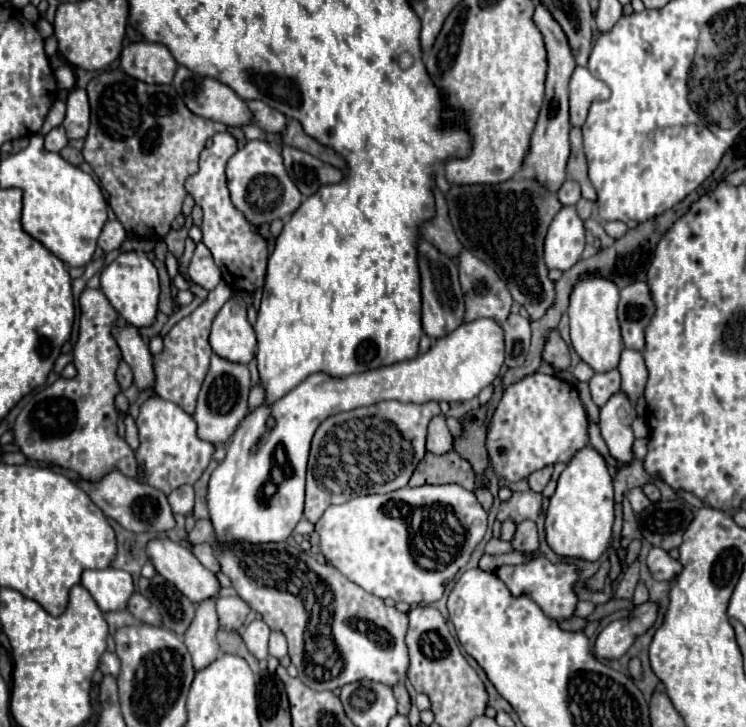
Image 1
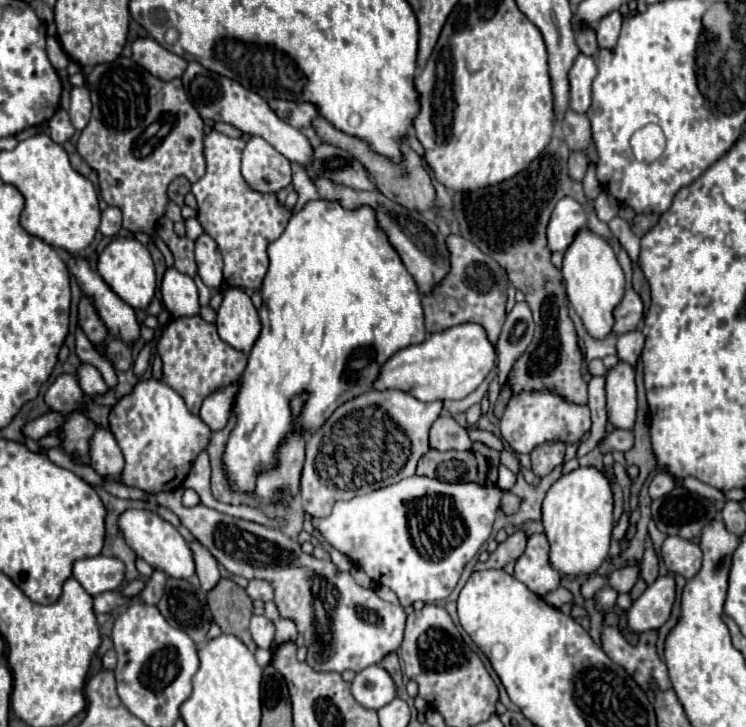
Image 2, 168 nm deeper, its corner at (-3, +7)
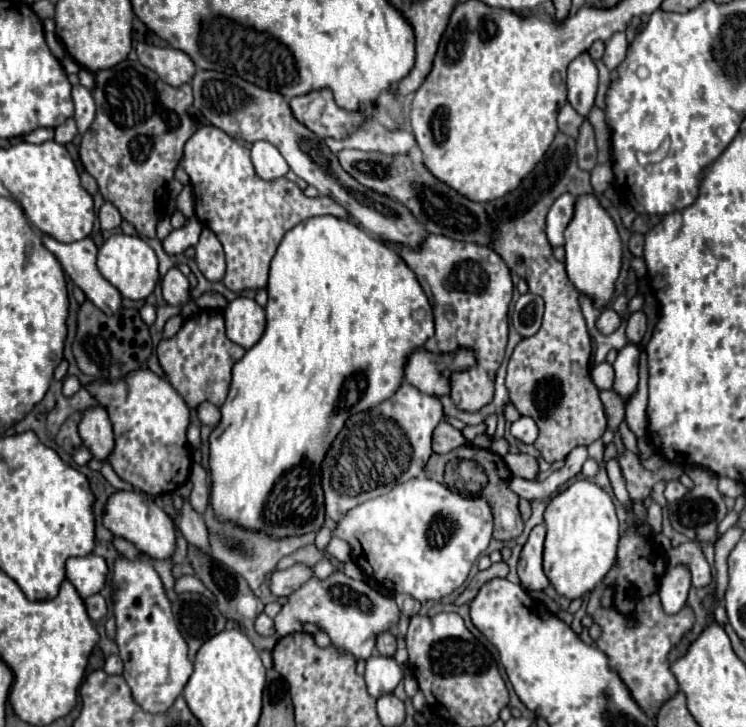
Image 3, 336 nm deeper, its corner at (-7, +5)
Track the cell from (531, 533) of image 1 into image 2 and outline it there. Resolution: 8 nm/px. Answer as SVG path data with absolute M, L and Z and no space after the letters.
M517 531L517 533L509 535L507 541L499 543L495 553L491 553L485 563L475 565L475 571L479 571L479 569L503 569L509 561L515 561L523 555L525 543L527 543L527 537L525 537L523 531Z

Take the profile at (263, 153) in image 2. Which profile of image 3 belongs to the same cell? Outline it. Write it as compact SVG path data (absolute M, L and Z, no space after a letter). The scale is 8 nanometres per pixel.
M255 141L251 147L251 161L255 165L255 171L261 179L273 181L279 177L285 177L289 173L289 165L283 159L283 155L277 151L275 145L267 141Z

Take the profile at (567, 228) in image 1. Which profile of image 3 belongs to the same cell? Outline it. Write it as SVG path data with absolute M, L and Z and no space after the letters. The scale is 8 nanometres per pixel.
M565 193L555 201L555 205L549 209L547 215L547 239L551 247L559 247L565 243L565 229L571 223L575 213L575 197Z

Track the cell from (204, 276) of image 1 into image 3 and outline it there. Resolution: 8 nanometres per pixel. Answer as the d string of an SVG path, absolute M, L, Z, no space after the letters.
M203 229L201 239L197 243L197 255L195 261L201 269L201 273L207 277L207 281L221 281L225 275L225 253L211 229Z

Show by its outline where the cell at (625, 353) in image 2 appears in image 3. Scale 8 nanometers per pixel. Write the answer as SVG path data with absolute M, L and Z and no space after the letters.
M643 311L631 313L629 319L627 319L627 339L629 339L629 343L639 345L639 341L641 341L643 335L645 335L645 329L647 329L645 313L643 313Z

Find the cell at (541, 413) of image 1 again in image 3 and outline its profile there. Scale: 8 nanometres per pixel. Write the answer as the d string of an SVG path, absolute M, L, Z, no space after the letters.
M519 417L519 419L511 425L511 435L513 435L515 439L531 445L531 443L535 443L539 431L537 431L537 425L535 425L535 421L533 421L531 417Z

